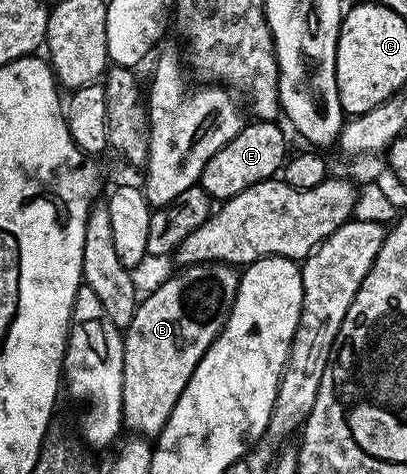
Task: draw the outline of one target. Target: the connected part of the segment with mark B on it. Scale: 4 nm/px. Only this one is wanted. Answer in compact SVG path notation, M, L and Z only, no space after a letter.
M196 262L192 266L180 268L177 271L177 274L173 278L166 279L157 290L152 290L145 298L143 295L139 299L136 311L134 312L134 320L130 320L127 330L123 331L124 371L122 372L122 412L124 413L124 426L127 429L132 429L131 433L136 436L159 436L162 428L166 428L166 424L170 420L170 412L174 412L174 404L178 404L178 396L182 396L182 388L186 388L190 376L194 376L194 368L198 368L198 360L202 360L202 356L206 356L206 348L210 348L210 344L214 344L214 340L222 332L222 328L234 308L234 300L238 292L240 274L237 267L228 266L225 262Z

